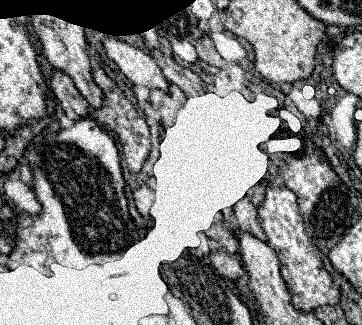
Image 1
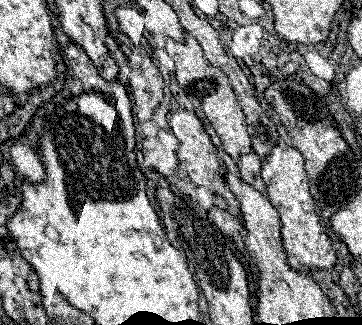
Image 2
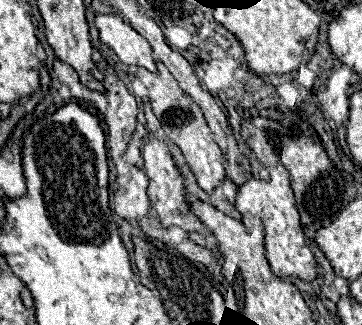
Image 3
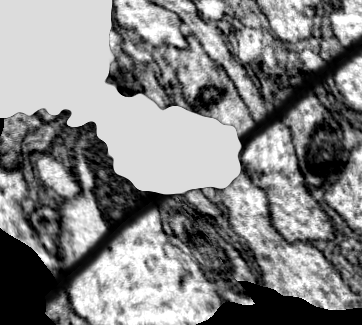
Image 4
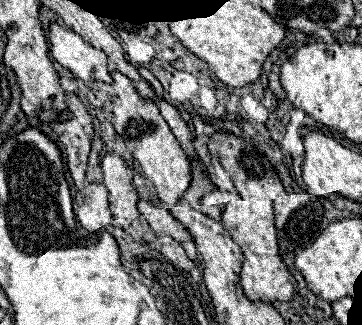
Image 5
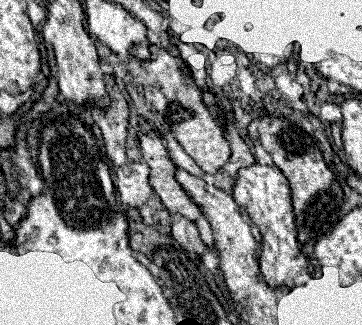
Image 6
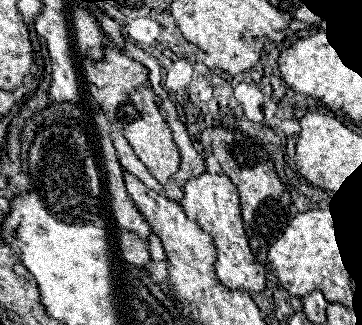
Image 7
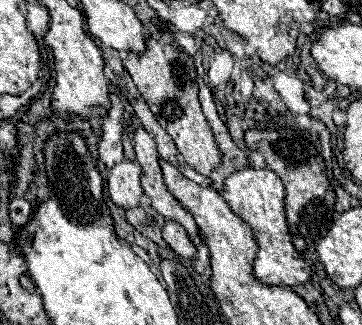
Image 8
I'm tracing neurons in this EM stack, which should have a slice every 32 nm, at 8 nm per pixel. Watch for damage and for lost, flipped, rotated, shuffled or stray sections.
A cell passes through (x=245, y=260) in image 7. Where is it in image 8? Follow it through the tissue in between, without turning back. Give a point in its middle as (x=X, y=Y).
(x=257, y=195)

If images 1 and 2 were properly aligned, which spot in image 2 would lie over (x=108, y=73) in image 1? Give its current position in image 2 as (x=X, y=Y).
(x=122, y=44)

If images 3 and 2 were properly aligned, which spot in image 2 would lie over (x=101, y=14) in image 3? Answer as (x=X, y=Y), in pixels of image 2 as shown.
(x=119, y=6)

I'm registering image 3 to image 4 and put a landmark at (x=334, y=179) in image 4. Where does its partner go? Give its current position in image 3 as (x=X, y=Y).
(x=327, y=223)

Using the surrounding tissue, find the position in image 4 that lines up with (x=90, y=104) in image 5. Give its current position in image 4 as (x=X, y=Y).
(x=161, y=76)

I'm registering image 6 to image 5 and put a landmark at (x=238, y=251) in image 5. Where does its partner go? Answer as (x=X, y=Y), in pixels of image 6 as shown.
(x=257, y=233)

